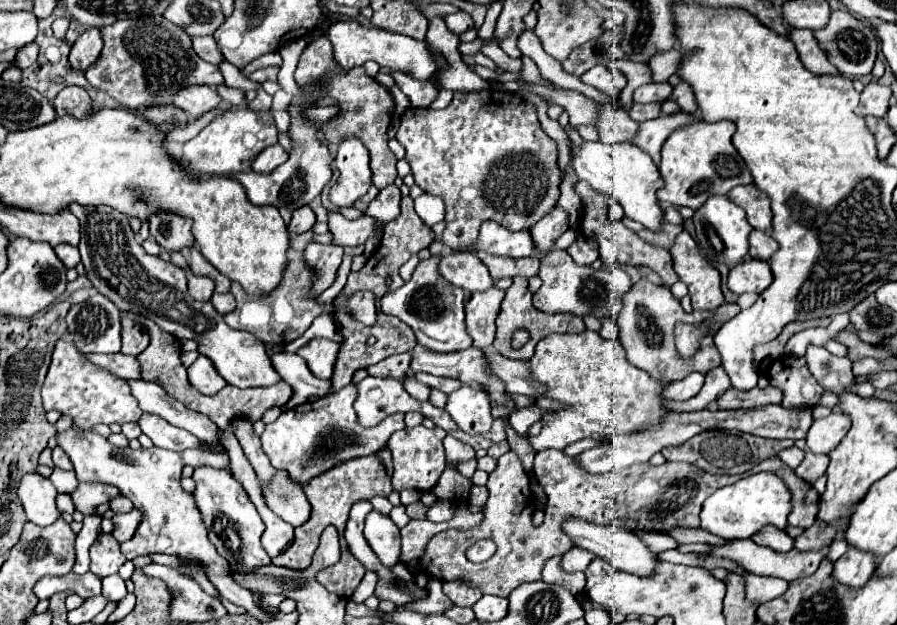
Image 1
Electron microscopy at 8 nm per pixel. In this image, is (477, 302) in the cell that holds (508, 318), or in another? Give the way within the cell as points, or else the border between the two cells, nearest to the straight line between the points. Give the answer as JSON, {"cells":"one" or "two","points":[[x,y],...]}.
{"cells":"two","points":[[491,349],[493,341],[495,340],[496,320],[501,310],[501,305],[504,299],[504,291]]}

